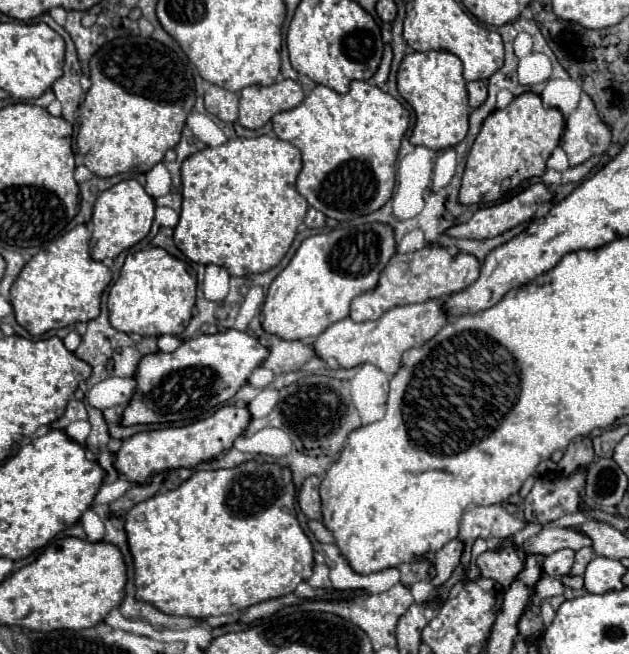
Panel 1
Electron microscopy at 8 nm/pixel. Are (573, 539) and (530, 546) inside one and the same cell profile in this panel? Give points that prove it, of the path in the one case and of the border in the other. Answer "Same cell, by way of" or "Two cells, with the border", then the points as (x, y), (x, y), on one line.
Same cell, by way of (558, 533)

